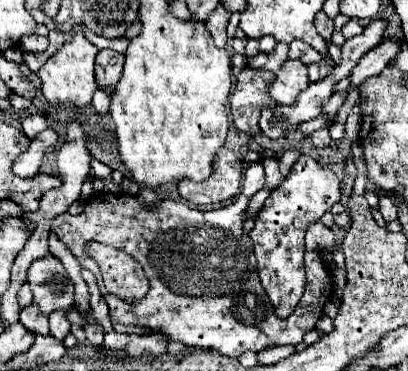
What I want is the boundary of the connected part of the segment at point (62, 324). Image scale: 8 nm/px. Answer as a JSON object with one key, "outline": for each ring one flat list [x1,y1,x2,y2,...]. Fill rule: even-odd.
{"outline":[[66,311,50,313,50,335,56,339,64,339,70,333,70,323,66,319]]}

